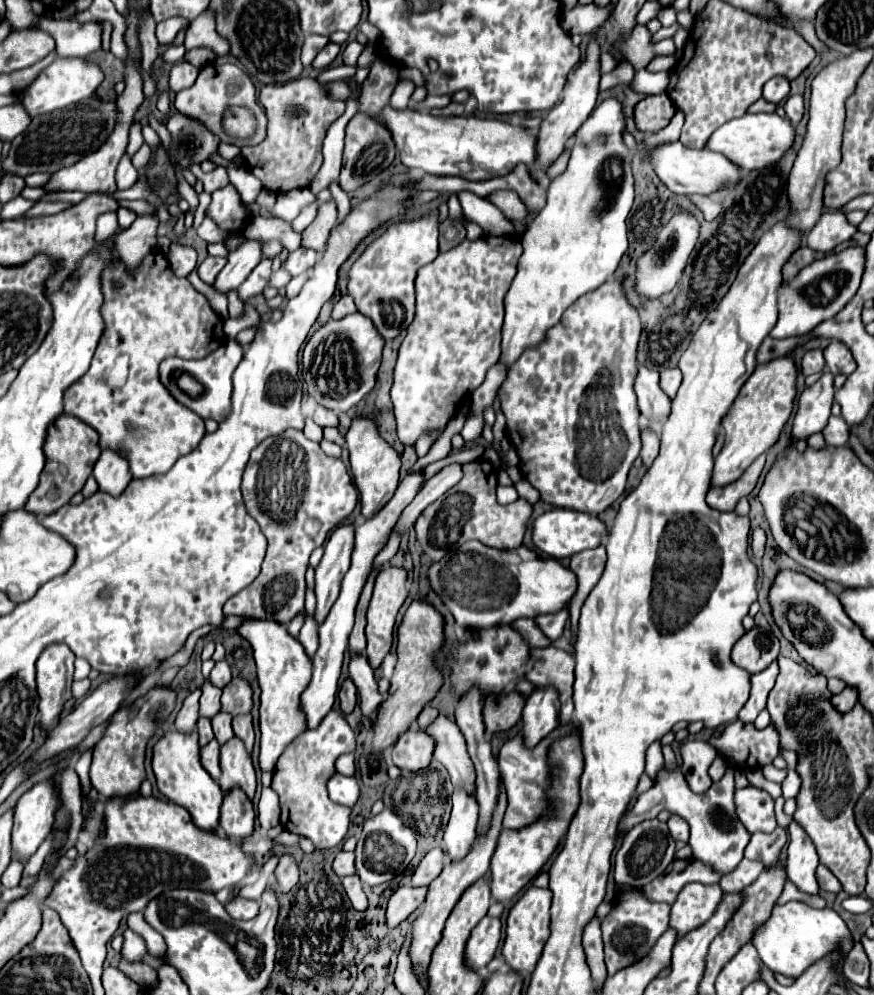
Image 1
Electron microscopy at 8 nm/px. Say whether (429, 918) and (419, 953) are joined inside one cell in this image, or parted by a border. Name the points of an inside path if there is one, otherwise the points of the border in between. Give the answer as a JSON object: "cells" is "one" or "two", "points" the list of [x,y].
{"cells":"one","points":[[422,933]]}

